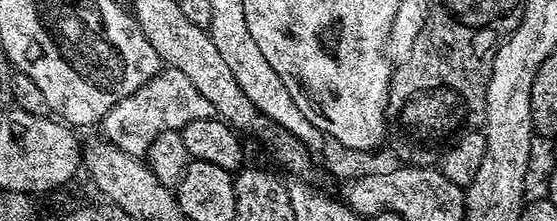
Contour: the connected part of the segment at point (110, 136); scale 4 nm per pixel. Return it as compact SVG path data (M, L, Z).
M161 69L146 85L139 87L130 97L118 101L104 114L102 120L103 138L118 149L135 156L143 156L152 142L167 131L184 130L190 121L210 119L216 115L214 105L194 89L194 84L185 75L171 69Z

